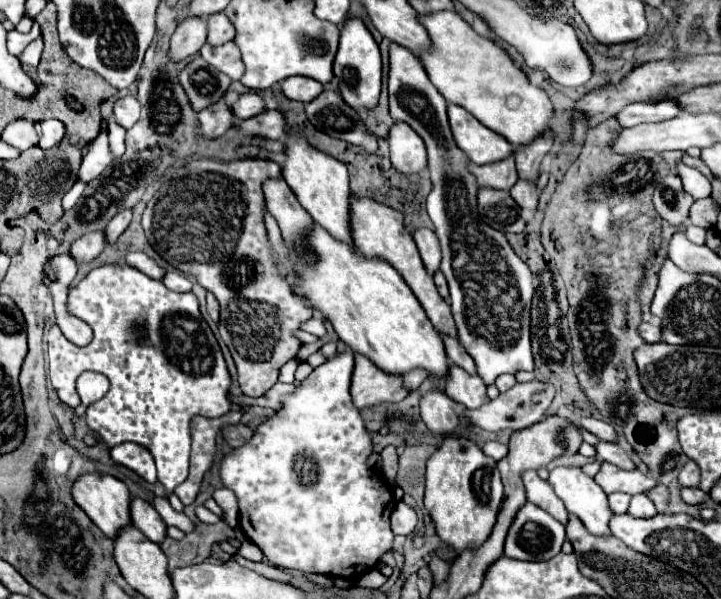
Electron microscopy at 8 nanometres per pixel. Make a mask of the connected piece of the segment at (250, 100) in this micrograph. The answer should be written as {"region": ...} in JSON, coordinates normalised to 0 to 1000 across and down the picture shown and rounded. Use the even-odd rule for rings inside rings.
{"region":[[[343,154],[343,157],[334,157],[331,167],[320,177],[323,190],[334,200],[343,200],[348,194],[356,194],[368,184],[368,170],[365,164],[356,157],[356,154]]]}

